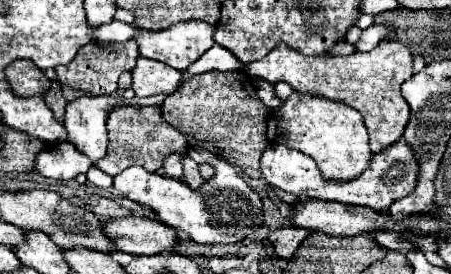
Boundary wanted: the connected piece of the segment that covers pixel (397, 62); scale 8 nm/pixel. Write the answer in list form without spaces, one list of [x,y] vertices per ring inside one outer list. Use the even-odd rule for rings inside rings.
[[[382,41],[372,51],[354,51],[340,57],[306,57],[286,45],[276,45],[264,59],[252,63],[252,77],[260,77],[268,83],[286,81],[300,93],[308,91],[334,101],[344,101],[346,105],[360,111],[370,133],[372,153],[388,149],[404,135],[410,119],[410,107],[400,95],[400,85],[412,75],[412,53],[400,41]]]

